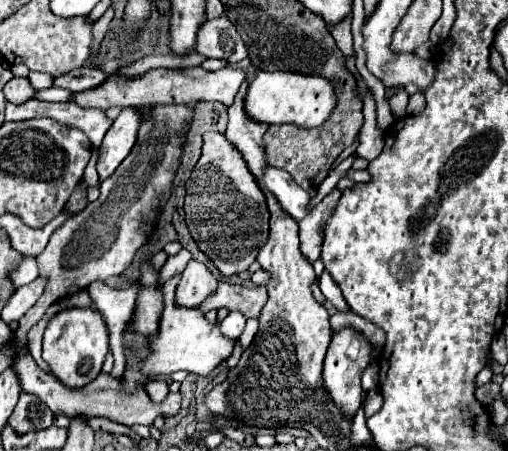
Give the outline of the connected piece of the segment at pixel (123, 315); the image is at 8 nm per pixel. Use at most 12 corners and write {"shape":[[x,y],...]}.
{"shape":[[102,281],[88,287],[94,307],[110,331],[114,366],[126,367],[124,333],[134,311],[138,285],[120,290]]}

